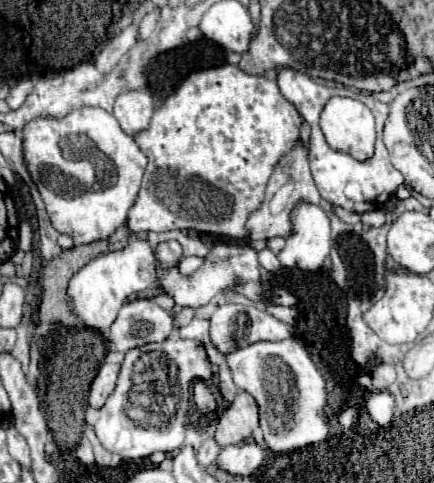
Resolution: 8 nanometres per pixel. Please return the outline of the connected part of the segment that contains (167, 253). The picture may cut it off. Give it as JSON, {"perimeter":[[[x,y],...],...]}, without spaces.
{"perimeter":[[[168,241],[168,243],[160,243],[156,249],[156,259],[164,265],[164,267],[172,267],[180,261],[182,257],[182,247],[176,241]]]}

